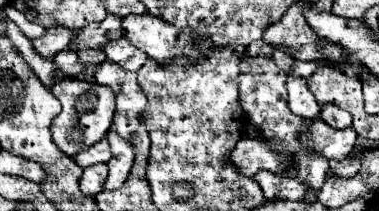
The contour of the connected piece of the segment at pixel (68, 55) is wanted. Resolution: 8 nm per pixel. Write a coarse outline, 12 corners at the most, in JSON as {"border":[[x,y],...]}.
{"border":[[62,51],[52,61],[64,75],[76,77],[84,63],[76,51]]}

